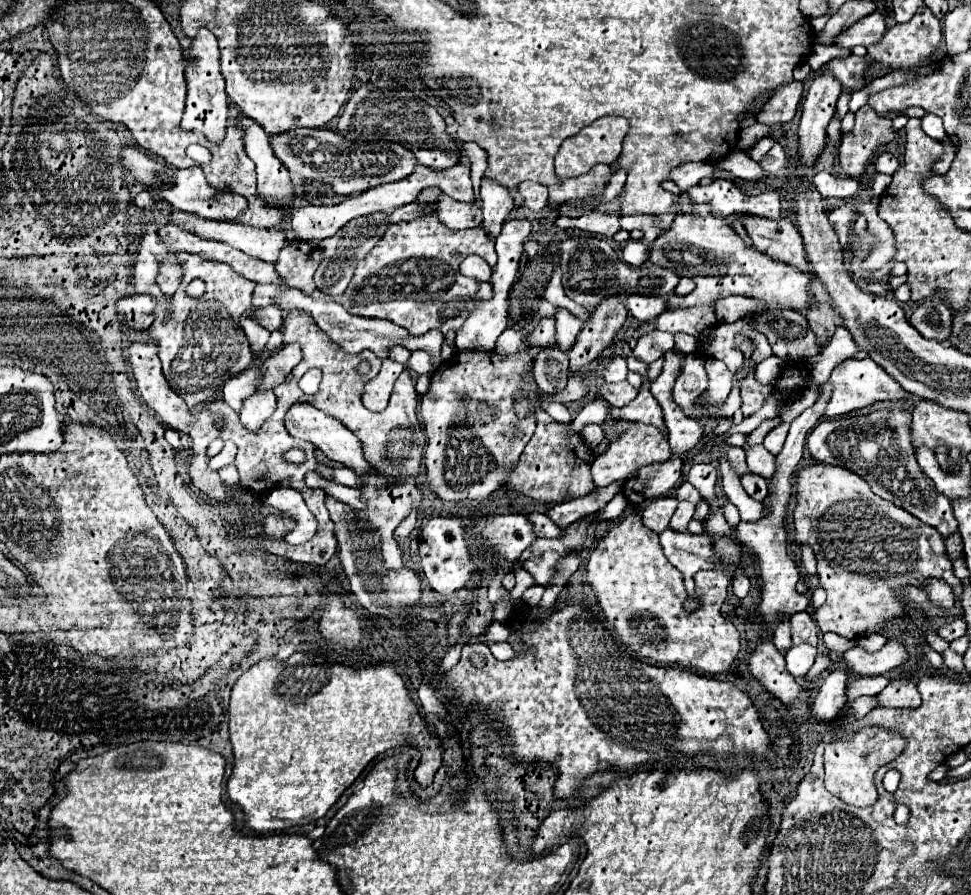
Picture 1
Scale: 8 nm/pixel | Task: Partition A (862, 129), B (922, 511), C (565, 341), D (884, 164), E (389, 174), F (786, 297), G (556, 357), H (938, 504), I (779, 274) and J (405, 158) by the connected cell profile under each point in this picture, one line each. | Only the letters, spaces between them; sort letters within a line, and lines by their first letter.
A
B H
C
D
E J
F I
G

